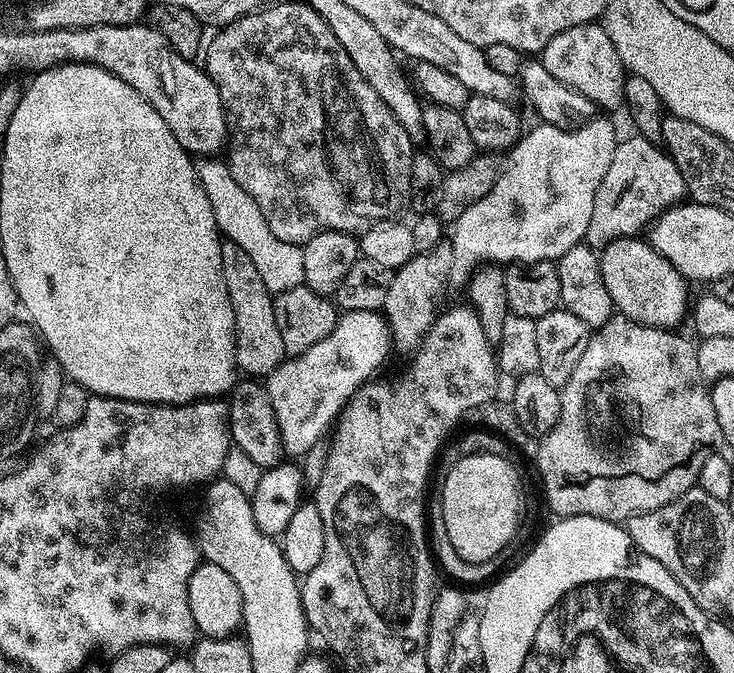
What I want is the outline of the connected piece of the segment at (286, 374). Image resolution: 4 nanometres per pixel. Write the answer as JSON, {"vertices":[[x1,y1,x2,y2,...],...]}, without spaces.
{"vertices":[[354,310,344,312,337,319,334,330,330,330,330,334,326,334,326,338,318,342,318,346,312,346,301,356,285,359,275,371,267,375,266,387,270,394,270,406,274,406,274,418,280,431,280,442,289,457,300,458,296,456,306,455,323,438,324,431,327,428,329,431,335,425,340,413,344,411,345,404,353,399,363,389,360,387,383,366,388,352,390,353,388,322,383,315,380,312]]}

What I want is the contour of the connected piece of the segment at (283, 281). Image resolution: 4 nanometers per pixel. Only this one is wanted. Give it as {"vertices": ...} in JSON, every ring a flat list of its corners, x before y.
{"vertices":[[206,158,196,164,196,173,202,190,206,190,206,198,210,198,210,210,214,210,214,222,220,228,221,237,229,245,237,247,250,262,254,262,269,292,279,294,301,287,304,283,303,247,282,242,282,238,274,235,274,230,270,230,266,222,266,214,262,214,258,202,254,202,254,198,250,198,250,194,246,194,238,182,234,182,234,174,230,174,227,163,218,158]]}

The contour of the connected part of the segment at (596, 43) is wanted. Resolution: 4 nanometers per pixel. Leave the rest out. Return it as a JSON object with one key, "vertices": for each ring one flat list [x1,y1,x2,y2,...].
{"vertices":[[603,23,570,26,570,30,562,30,562,34,552,36,542,53,542,62,546,70,558,78,558,82,566,82,566,86,590,98,597,109,619,109,623,105,626,69,618,58,618,50,614,50,614,42,610,42,610,34,606,34]]}

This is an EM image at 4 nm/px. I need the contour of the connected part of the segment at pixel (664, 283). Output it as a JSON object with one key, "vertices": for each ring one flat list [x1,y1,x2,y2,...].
{"vertices":[[640,238,615,240,605,248,599,249,598,255,602,282,606,282,613,309,619,315,639,324,648,324,652,328,669,330,673,329,683,316,685,319,690,306,689,285,648,242,643,239,640,241]]}

